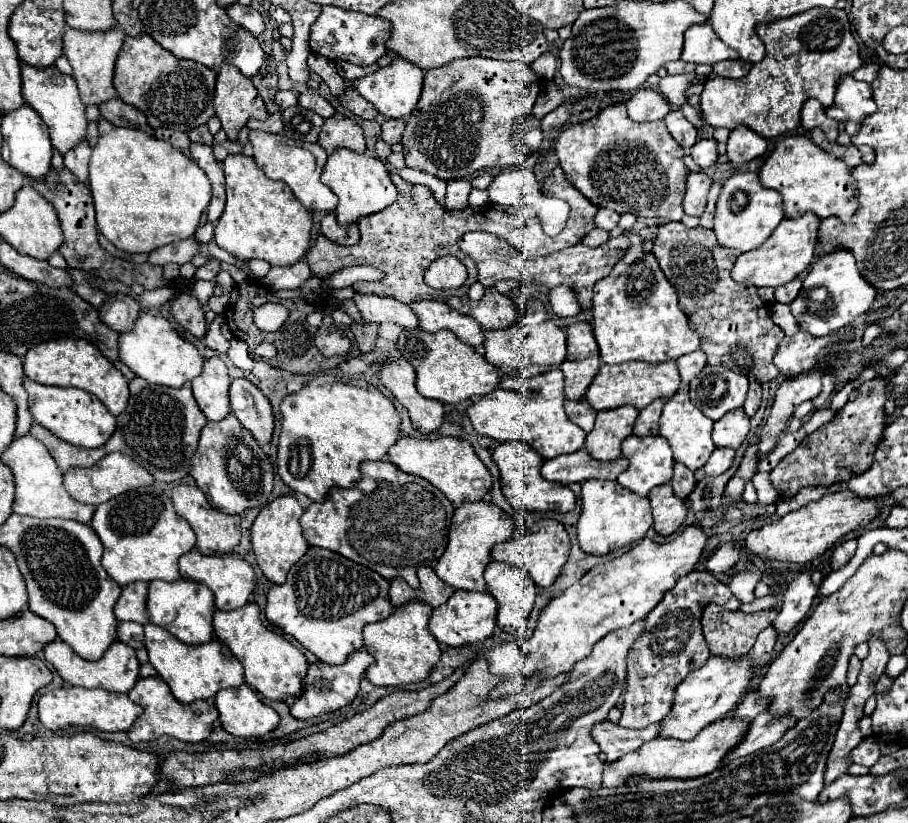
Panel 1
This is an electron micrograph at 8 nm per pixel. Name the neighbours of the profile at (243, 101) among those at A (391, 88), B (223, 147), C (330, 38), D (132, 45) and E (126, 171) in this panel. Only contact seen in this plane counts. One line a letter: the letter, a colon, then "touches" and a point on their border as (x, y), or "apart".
A: apart
B: touches (227, 135)
C: apart
D: touches (213, 94)
E: apart

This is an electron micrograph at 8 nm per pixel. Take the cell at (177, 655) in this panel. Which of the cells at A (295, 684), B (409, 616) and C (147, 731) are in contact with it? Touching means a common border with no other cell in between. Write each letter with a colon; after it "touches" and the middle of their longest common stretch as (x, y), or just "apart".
A: touches (233, 655)
B: apart
C: touches (176, 697)

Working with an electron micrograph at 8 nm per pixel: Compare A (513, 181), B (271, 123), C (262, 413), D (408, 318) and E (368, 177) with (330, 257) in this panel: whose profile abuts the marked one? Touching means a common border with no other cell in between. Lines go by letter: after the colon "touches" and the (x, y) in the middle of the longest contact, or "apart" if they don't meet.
A: touches (507, 206)
B: apart
C: apart
D: touches (384, 295)
E: touches (388, 205)

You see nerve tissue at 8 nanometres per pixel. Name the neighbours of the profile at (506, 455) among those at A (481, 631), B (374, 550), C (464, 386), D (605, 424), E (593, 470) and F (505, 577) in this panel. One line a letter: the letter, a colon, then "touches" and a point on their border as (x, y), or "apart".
A: apart
B: apart
C: apart
D: apart
E: touches (548, 479)
F: apart

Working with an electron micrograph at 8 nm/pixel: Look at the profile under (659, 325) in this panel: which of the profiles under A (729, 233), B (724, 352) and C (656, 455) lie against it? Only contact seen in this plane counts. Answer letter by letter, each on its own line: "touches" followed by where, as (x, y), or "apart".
A: apart
B: touches (677, 298)
C: apart

